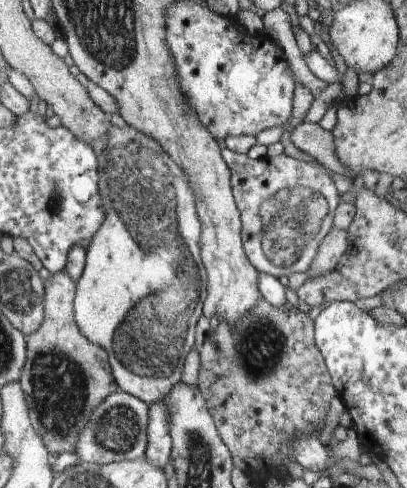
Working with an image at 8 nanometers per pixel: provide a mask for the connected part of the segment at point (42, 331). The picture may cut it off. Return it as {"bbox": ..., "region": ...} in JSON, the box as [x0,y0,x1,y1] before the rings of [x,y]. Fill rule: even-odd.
{"bbox":[19,270,120,456],"region":[[[65,270],[46,280],[45,322],[36,332],[26,337],[26,360],[30,360],[30,364],[26,364],[26,372],[19,382],[24,386],[30,404],[31,422],[49,453],[54,456],[70,453],[70,450],[74,452],[78,434],[86,426],[84,422],[88,422],[94,406],[100,404],[110,392],[120,389],[117,380],[112,378],[113,372],[108,364],[109,354],[101,345],[88,342],[88,337],[81,332],[80,326],[76,326],[77,322],[74,322],[74,288],[77,288],[74,282]],[[44,368],[50,370],[44,374]]]}

